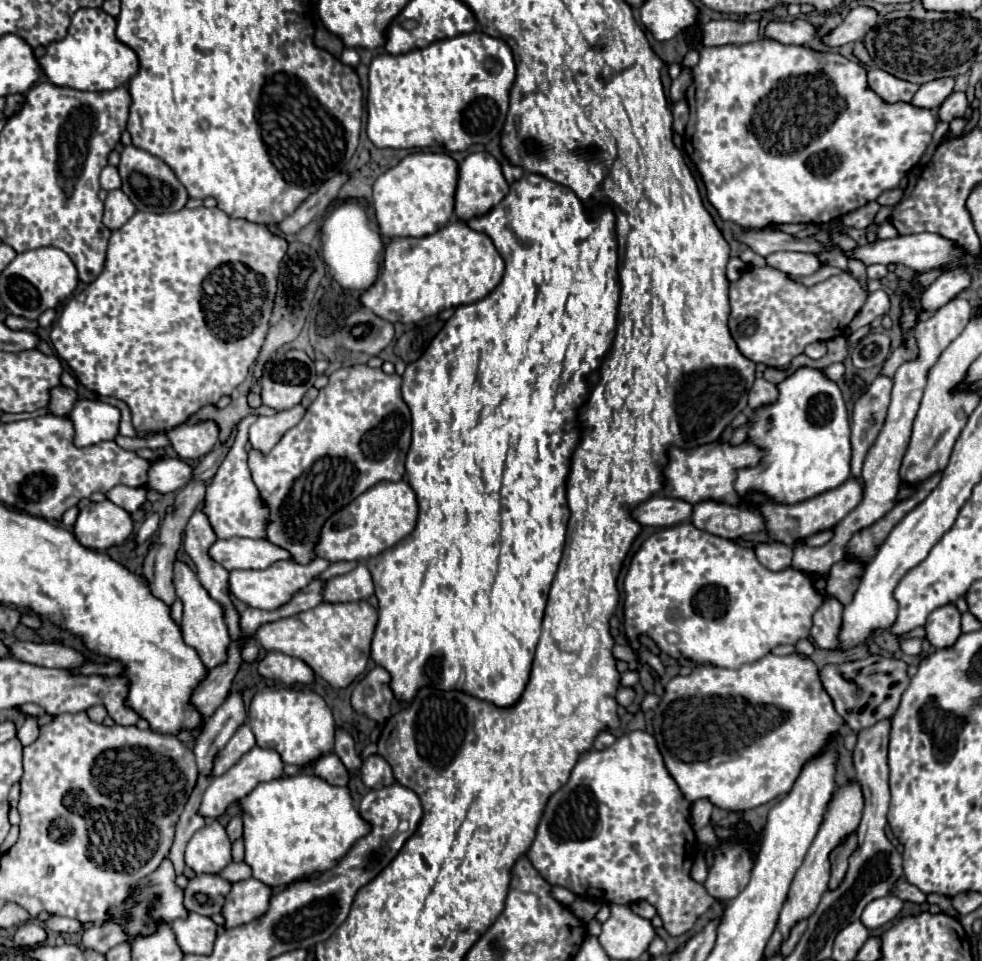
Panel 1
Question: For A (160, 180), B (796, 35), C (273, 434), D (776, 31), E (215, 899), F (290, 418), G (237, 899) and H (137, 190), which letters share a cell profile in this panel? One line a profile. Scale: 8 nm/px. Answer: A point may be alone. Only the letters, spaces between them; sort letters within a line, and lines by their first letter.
A H
B D
C F
E
G

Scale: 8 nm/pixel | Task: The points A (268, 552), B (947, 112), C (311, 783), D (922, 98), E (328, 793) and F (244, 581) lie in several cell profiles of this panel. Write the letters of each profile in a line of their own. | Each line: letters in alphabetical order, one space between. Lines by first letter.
A
B
C E
D
F

